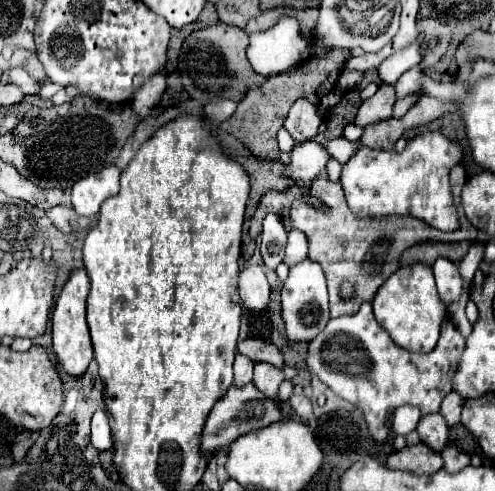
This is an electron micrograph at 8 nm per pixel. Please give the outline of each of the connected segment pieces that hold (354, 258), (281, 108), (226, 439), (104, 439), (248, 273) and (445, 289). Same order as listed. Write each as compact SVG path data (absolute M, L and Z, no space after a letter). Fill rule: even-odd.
M455 166L451 170L451 188L453 188L453 198L455 206L459 208L459 222L461 228L457 232L441 232L435 230L433 226L425 224L423 220L417 220L409 214L405 216L381 216L381 218L359 218L353 216L353 212L347 206L341 182L331 182L327 178L317 178L313 180L309 194L313 200L317 200L323 210L311 200L295 200L291 208L291 226L301 230L307 240L309 240L309 258L313 262L319 262L325 276L327 276L327 286L329 286L329 308L331 316L347 316L357 312L361 302L371 302L373 296L377 294L379 286L399 268L399 256L403 250L411 248L413 244L425 242L425 240L435 240L435 242L463 242L463 240L475 240L477 238L477 228L467 220L463 208L461 208L461 190L465 186L465 170L463 166ZM343 280L349 280L357 286L357 296L349 302L343 302L339 298L339 284Z
M335 50L331 52L327 58L311 58L307 68L303 66L301 70L297 72L289 72L287 78L285 74L279 78L279 76L271 76L267 78L267 82L261 86L261 88L251 88L247 98L243 102L237 104L237 110L235 114L221 124L221 130L235 136L237 140L241 140L253 156L257 158L267 158L267 160L277 160L279 156L279 146L277 146L277 130L283 126L283 120L289 112L289 108L293 106L293 102L297 98L305 98L309 100L311 104L319 104L321 98L335 88L335 82L345 66L347 58L345 58L345 52L343 50Z
M247 384L247 386L231 386L229 392L225 394L223 400L219 400L215 404L215 408L211 410L209 418L207 418L207 424L205 424L205 430L203 430L203 444L201 448L205 452L215 452L223 446L227 446L231 440L235 440L237 436L253 430L253 428L263 428L263 426L269 426L273 422L281 420L281 410L277 406L277 402L269 396L265 396L263 392L259 392L255 388L255 384Z
M97 410L91 420L91 444L97 450L109 450L113 446L111 430L109 430L109 416L105 410Z
M245 266L239 270L239 282L237 282L239 298L245 304L245 308L253 312L261 312L269 304L269 282L265 278L265 272L261 266Z
M437 258L433 264L433 272L435 272L437 290L439 290L443 304L449 306L451 302L459 300L459 296L461 296L461 274L459 274L457 264L453 264L447 258Z

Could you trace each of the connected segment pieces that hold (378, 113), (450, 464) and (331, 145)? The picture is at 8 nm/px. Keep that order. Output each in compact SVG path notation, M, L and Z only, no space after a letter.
M379 86L377 94L369 100L365 100L359 108L359 114L355 118L357 126L369 126L381 120L389 120L393 114L393 104L395 104L395 88L393 86Z
M445 448L441 454L443 454L443 460L445 460L443 468L447 472L459 472L459 470L463 470L471 464L471 456L457 450L457 448Z
M329 140L323 144L323 148L333 156L337 158L341 164L345 164L345 160L351 158L353 150L355 150L355 142L349 142L349 140Z

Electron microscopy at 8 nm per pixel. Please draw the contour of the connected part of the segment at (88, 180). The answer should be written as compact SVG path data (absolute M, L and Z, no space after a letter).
M107 166L95 174L89 174L77 184L73 184L71 200L79 216L95 216L101 204L119 192L119 174L117 166Z

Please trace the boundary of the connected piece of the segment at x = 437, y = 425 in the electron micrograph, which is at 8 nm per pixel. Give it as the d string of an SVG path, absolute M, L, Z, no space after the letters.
M439 412L421 416L421 420L419 420L419 424L417 424L417 432L419 432L419 436L421 436L421 442L427 444L429 448L433 448L433 450L437 450L437 452L441 452L441 450L445 448L449 428L447 428L445 418L443 418Z

